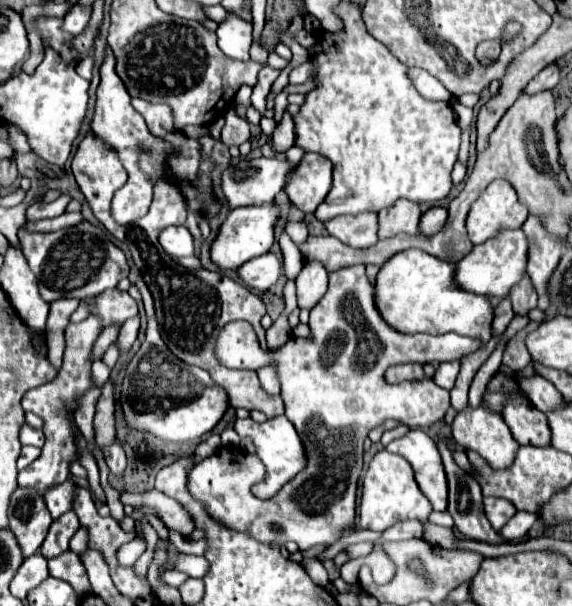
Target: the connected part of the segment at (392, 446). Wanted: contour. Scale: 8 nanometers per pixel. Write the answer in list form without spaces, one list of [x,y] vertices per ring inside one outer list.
[[[420,428],[410,430],[406,436],[390,442],[388,452],[404,456],[416,474],[416,482],[434,510],[446,510],[448,506],[448,482],[442,466],[442,458],[436,442]]]

